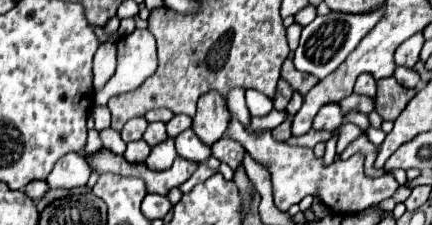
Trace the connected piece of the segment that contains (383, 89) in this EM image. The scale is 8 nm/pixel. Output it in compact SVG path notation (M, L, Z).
M392 76L382 78L376 90L376 112L382 116L382 120L396 120L414 94L414 88L400 86Z

